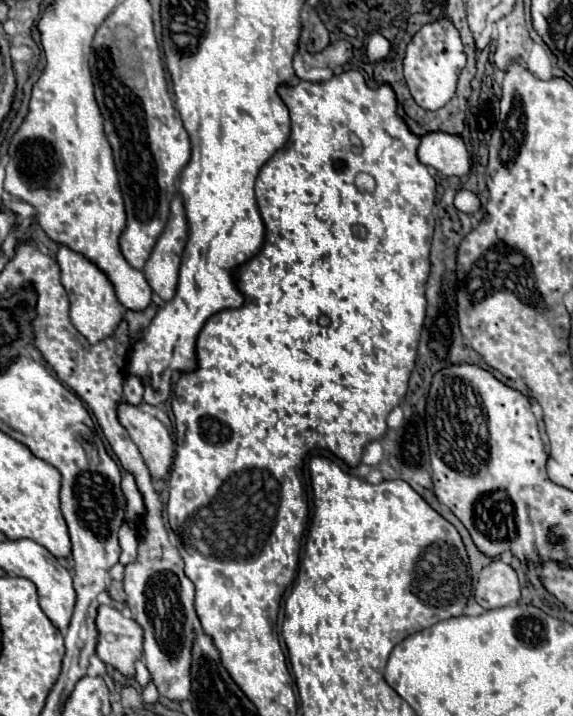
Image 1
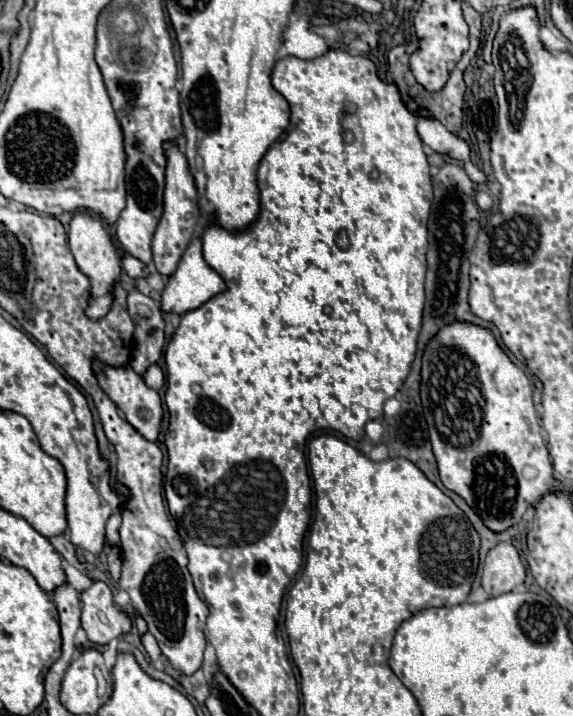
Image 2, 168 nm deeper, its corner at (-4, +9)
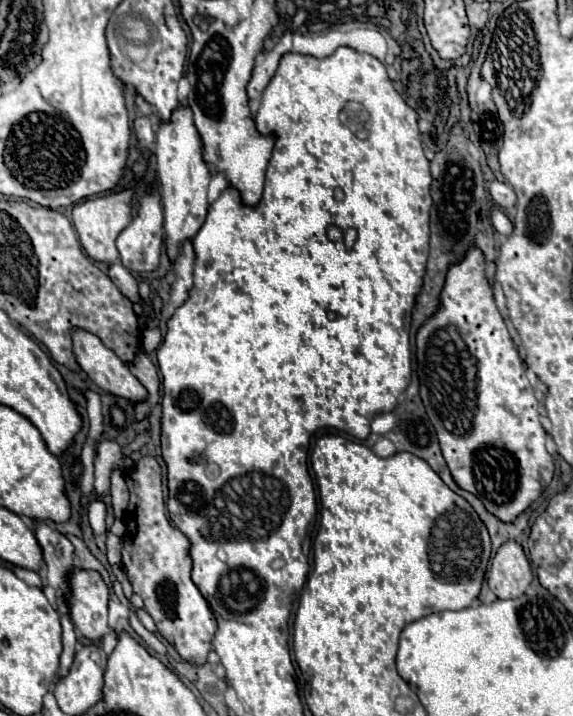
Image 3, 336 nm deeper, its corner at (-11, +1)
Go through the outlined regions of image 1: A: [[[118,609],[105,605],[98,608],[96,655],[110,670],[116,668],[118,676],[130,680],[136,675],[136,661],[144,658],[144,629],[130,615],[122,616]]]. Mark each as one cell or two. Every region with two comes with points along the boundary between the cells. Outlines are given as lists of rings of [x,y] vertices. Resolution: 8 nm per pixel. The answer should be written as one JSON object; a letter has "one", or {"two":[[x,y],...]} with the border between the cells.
{"A":"one"}

